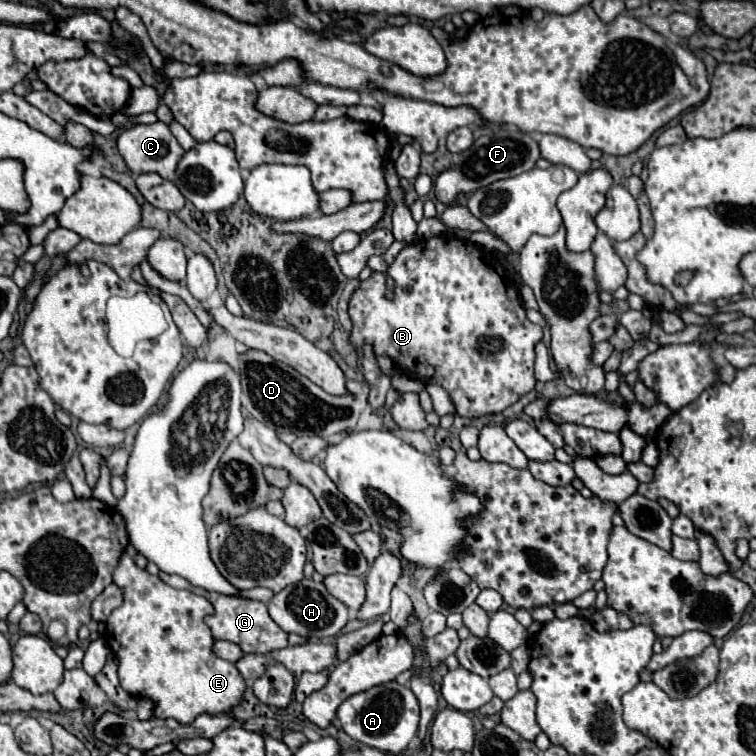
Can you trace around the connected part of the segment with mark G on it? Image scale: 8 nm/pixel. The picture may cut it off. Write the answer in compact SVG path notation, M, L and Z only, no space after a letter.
M218 595L214 603L214 615L206 617L204 623L210 627L214 639L226 639L242 647L244 653L270 653L274 649L282 649L288 645L288 635L270 619L268 607L260 601L244 599L240 595Z

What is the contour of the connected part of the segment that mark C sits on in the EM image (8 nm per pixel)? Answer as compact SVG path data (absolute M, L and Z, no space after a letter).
M158 121L154 125L140 125L140 127L126 129L118 137L118 151L132 173L138 173L138 175L140 173L158 173L166 181L174 181L176 165L184 155L184 149L176 141L176 137L170 133L168 125L162 121Z

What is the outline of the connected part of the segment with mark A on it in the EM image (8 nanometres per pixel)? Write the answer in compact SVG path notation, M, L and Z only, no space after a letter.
M388 681L386 685L376 685L368 691L348 697L338 707L336 719L340 721L342 731L350 735L354 741L396 755L396 753L402 753L412 741L412 737L416 735L420 707L418 707L418 699L414 697L412 689L396 681Z

